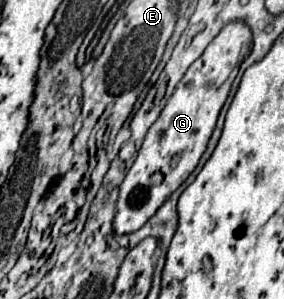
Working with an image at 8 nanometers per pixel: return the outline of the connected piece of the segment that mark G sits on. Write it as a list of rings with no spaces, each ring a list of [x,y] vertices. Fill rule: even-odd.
[[[231,22],[217,34],[217,38],[207,46],[201,58],[195,60],[185,72],[183,80],[177,84],[175,92],[167,100],[161,116],[149,128],[135,164],[131,166],[121,184],[117,214],[113,220],[113,232],[117,236],[139,230],[195,170],[201,154],[207,148],[219,110],[227,100],[231,82],[235,80],[245,56],[249,56],[249,48],[249,28],[245,28],[245,24],[241,22]],[[177,154],[181,154],[181,158],[175,162]]]

